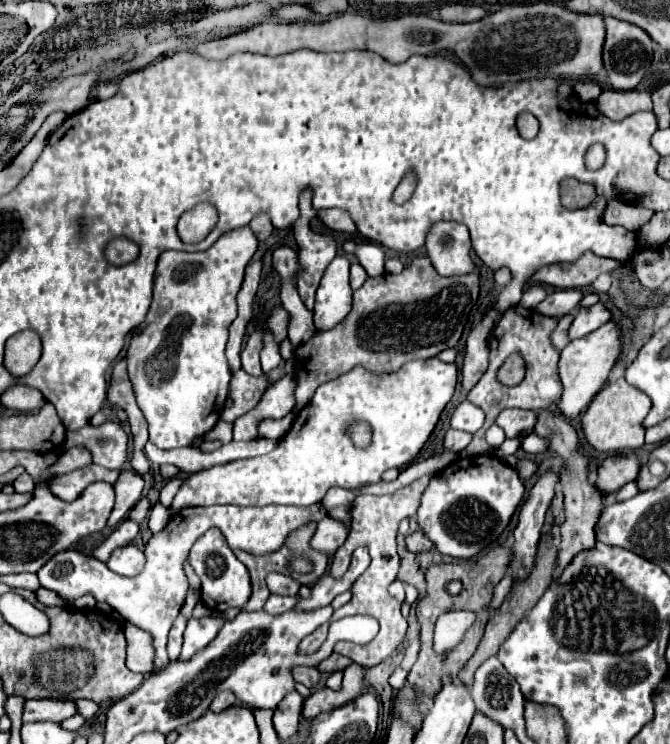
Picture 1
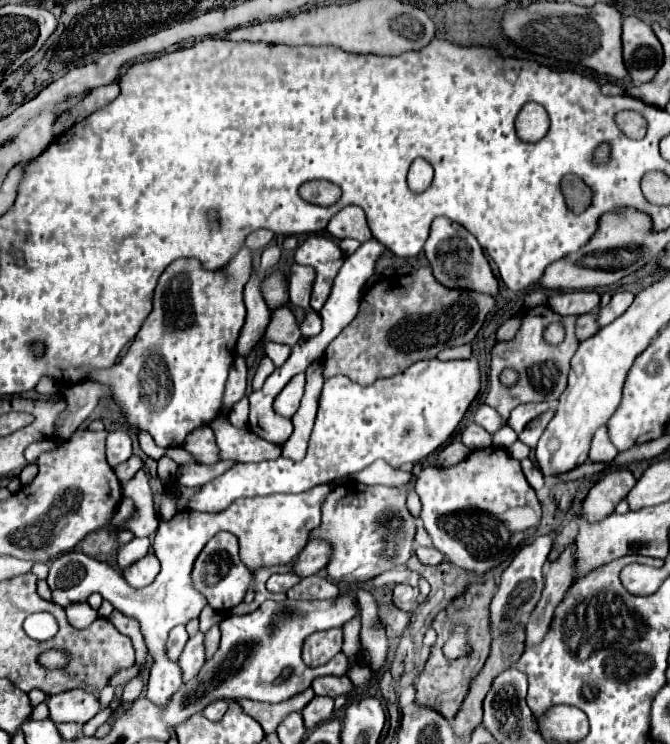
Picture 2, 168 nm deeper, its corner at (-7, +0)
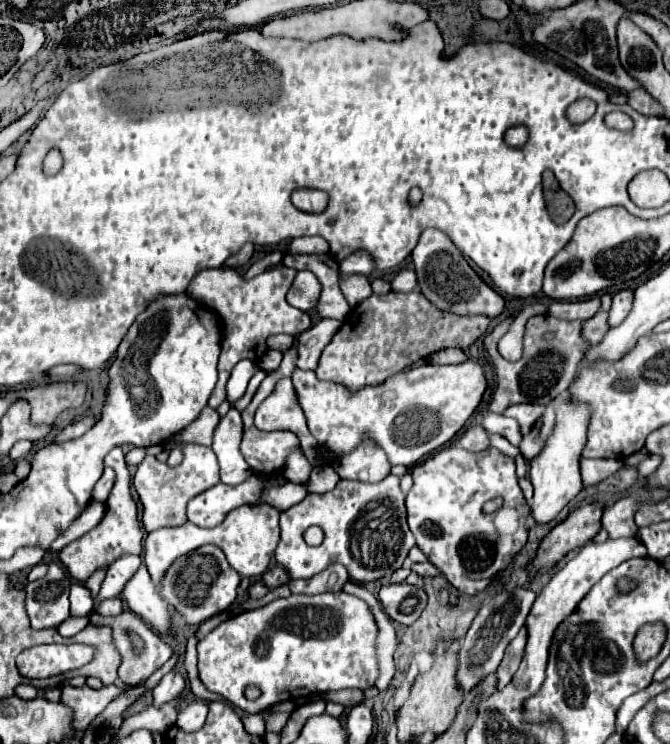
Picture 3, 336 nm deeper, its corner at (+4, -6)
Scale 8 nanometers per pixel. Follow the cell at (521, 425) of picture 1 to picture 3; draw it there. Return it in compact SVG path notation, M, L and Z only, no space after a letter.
M524 403L524 405L512 405L504 411L506 417L512 417L520 423L520 431L522 435L526 435L532 425L536 423L536 419L544 413L544 407L542 405L534 405L534 403Z

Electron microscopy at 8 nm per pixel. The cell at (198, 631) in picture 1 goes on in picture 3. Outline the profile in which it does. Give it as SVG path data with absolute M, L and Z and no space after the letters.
M174 669L162 677L162 681L154 687L154 705L164 705L178 697L178 693L184 689L186 679L180 669Z

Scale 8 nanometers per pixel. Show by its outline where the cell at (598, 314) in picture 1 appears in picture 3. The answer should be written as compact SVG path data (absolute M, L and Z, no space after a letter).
M618 291L612 297L612 307L608 311L608 325L620 325L632 307L632 291Z

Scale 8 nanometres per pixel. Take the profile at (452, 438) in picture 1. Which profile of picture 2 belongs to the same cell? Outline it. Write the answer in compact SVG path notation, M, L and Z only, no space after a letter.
M471 423L467 427L461 429L461 441L471 449L485 449L491 445L491 433L487 433L481 425L477 423Z

